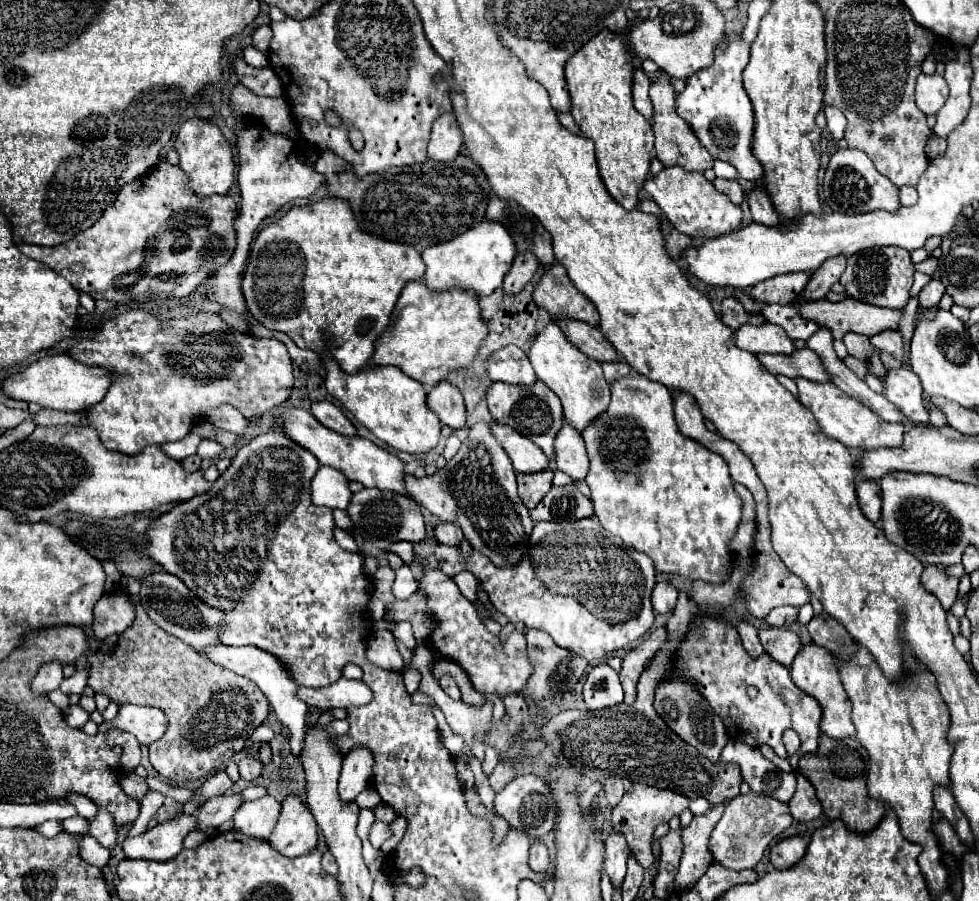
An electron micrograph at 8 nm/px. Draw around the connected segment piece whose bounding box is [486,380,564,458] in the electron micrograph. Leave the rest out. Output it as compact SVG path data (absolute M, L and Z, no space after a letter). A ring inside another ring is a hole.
M536 380L532 386L512 386L504 382L494 382L486 392L486 402L494 420L500 420L518 430L520 434L528 436L536 446L544 450L548 458L554 458L554 438L564 426L562 404L560 398L552 394L552 390L544 382Z

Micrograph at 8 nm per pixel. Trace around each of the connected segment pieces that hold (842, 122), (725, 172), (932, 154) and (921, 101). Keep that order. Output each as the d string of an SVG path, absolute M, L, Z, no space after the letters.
M826 106L824 108L824 114L826 114L826 120L828 120L828 130L830 134L840 140L844 136L844 128L846 128L846 118L844 114L838 110L838 108L832 108L832 106Z
M714 160L714 166L712 168L714 168L716 176L720 176L720 178L738 178L736 168L732 164L722 162L722 160Z
M932 134L930 140L928 140L928 144L926 144L926 154L928 154L928 158L934 160L934 158L942 156L944 150L946 150L946 138L938 138L938 136Z
M920 74L916 82L916 106L928 116L936 114L948 98L948 84L940 74Z

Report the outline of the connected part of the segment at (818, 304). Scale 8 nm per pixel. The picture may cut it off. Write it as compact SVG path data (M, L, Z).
M826 298L814 300L814 302L802 302L798 310L800 310L800 316L804 316L808 320L816 320L820 328L828 328L834 338L842 338L846 332L858 332L864 336L874 336L874 334L880 334L882 330L888 330L888 328L896 330L898 322L902 318L902 310L888 310L888 308L858 302L854 298L848 298L844 302L830 302Z

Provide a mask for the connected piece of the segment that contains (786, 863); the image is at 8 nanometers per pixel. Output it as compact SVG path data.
M790 836L780 840L778 844L772 846L770 850L770 862L776 870L786 870L798 864L806 852L806 840L800 836Z

